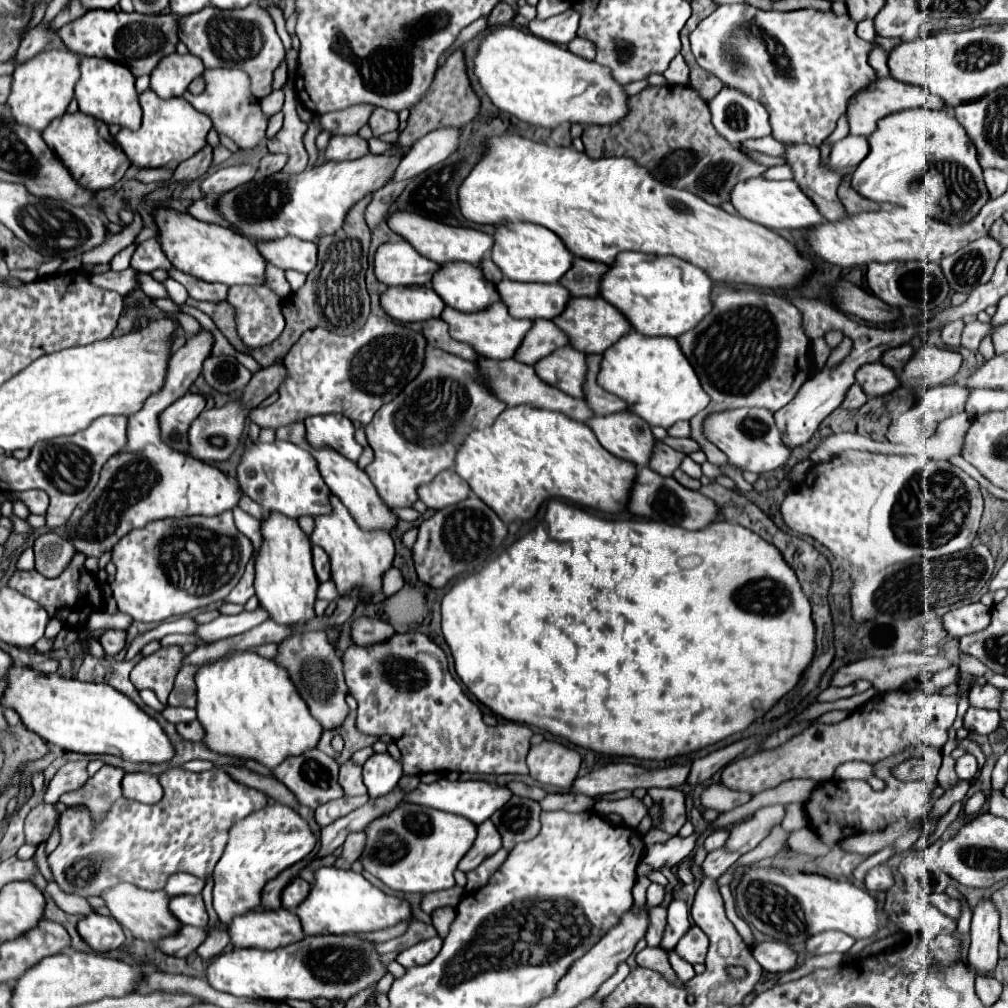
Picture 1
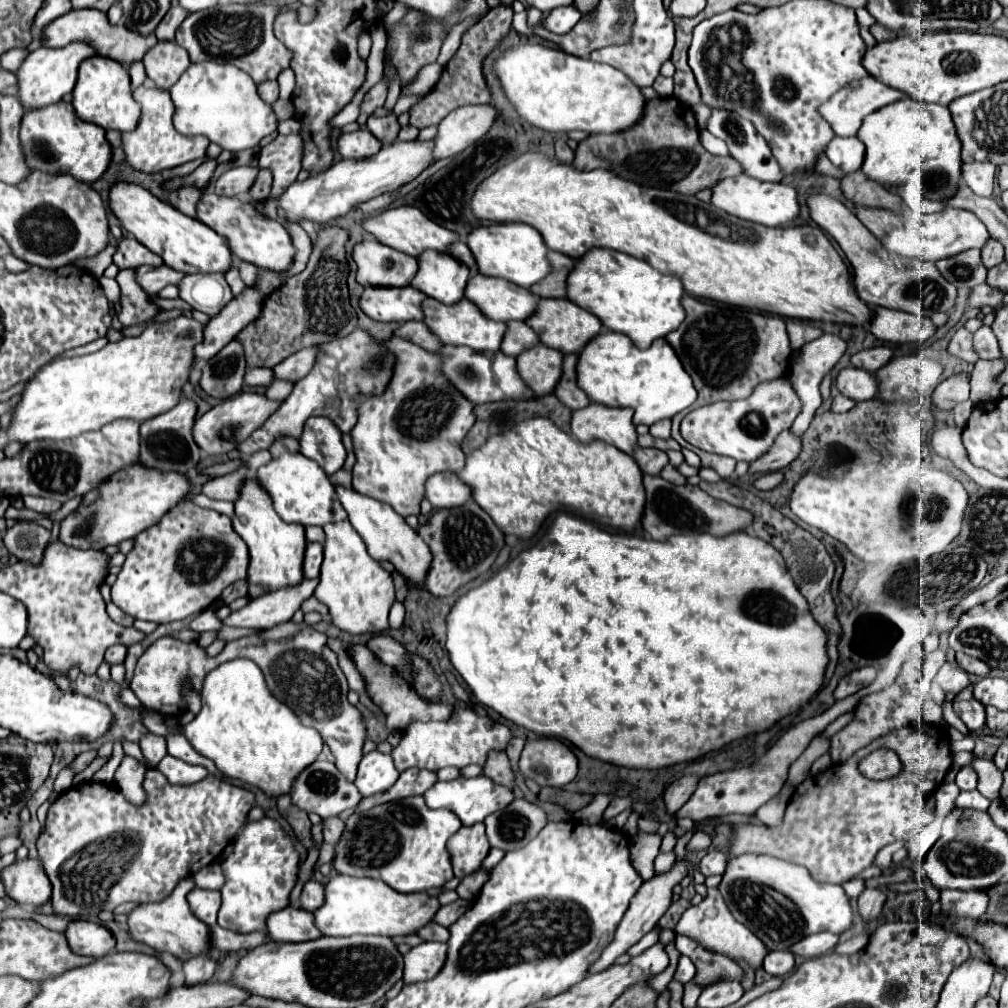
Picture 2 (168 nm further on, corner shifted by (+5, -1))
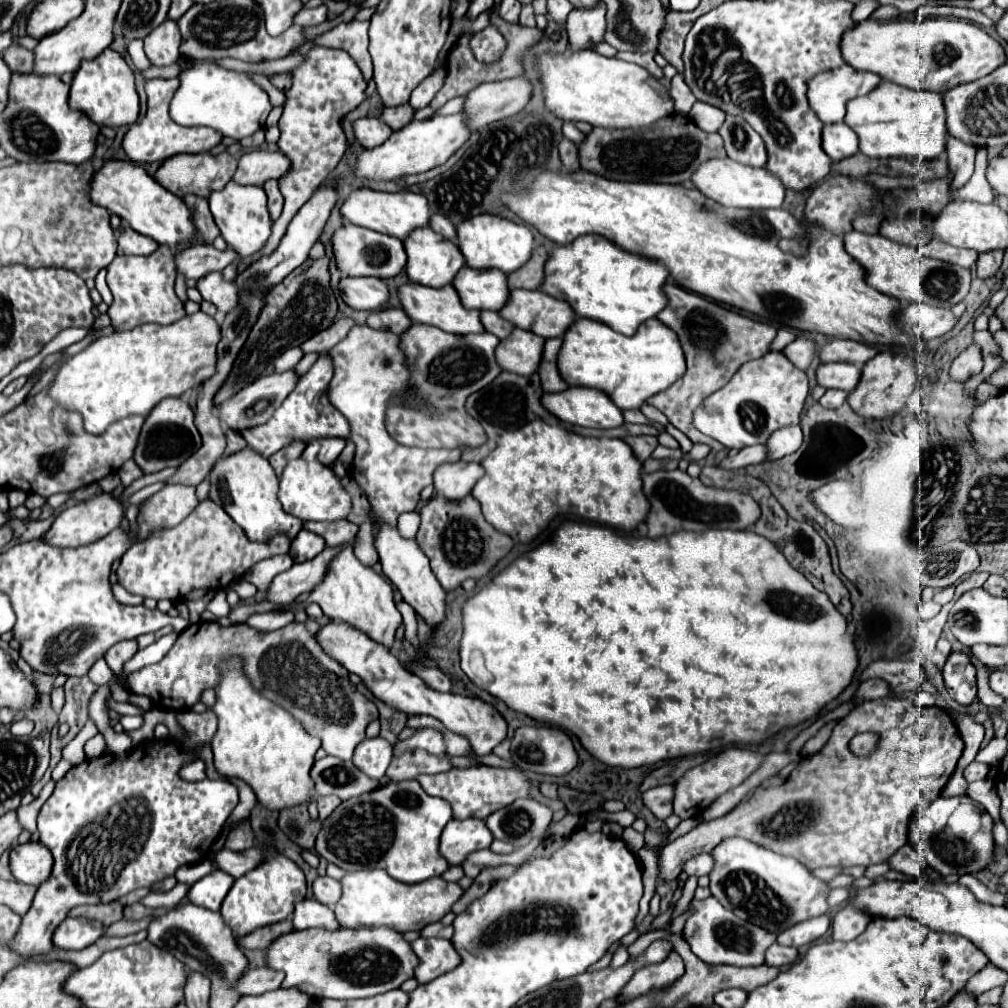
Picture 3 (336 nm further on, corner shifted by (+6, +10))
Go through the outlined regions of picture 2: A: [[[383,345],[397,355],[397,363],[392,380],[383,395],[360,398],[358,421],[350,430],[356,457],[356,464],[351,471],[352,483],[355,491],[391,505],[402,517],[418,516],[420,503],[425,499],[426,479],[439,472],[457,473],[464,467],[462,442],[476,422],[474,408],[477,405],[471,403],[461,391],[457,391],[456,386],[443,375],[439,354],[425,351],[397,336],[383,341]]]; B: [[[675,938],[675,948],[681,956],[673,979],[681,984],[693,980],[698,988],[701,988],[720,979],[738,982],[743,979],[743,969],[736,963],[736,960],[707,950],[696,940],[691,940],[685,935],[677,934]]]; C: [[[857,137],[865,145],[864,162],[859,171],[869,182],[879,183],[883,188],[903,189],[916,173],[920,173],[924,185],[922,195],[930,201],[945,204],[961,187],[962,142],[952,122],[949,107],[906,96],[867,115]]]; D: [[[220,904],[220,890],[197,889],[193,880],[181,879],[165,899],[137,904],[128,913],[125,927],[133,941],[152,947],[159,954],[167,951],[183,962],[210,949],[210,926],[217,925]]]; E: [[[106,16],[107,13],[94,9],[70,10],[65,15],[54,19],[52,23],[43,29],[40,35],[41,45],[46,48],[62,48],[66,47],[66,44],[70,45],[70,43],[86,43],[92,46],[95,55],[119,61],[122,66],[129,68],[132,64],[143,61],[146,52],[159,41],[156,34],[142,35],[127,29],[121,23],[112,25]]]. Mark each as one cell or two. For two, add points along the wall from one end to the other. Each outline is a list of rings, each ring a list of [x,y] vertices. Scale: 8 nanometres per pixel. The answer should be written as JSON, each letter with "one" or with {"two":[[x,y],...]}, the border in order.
{"A":"one","B":{"two":[[681,956],[686,956],[693,964],[693,980]]},"C":"one","D":{"two":[[193,887],[186,896],[189,910],[209,926]]},"E":"one"}

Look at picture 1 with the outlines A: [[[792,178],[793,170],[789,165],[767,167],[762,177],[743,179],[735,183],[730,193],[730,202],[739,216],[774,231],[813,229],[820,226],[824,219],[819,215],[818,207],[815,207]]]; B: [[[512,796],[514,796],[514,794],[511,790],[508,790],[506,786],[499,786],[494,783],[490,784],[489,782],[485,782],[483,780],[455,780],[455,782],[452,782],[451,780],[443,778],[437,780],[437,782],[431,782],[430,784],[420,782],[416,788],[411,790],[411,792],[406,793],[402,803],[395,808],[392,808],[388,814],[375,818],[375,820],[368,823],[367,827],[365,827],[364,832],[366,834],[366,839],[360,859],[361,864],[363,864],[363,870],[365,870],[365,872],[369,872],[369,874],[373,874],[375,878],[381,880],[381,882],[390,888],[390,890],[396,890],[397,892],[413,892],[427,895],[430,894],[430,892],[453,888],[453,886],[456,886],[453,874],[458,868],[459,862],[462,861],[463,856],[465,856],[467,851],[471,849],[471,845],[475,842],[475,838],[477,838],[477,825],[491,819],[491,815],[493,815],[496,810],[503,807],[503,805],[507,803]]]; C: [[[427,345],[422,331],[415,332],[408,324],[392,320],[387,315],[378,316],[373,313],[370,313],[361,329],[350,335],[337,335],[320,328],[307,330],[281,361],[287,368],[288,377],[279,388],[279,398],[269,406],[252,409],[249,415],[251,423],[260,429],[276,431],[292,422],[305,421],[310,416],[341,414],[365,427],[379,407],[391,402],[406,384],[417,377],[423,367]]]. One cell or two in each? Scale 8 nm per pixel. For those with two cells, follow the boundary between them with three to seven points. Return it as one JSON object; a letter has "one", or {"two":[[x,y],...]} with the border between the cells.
{"A":{"two":[[761,177],[774,180],[791,180]]},"B":{"two":[[402,803],[419,803],[456,813],[466,817],[476,825]]},"C":"one"}

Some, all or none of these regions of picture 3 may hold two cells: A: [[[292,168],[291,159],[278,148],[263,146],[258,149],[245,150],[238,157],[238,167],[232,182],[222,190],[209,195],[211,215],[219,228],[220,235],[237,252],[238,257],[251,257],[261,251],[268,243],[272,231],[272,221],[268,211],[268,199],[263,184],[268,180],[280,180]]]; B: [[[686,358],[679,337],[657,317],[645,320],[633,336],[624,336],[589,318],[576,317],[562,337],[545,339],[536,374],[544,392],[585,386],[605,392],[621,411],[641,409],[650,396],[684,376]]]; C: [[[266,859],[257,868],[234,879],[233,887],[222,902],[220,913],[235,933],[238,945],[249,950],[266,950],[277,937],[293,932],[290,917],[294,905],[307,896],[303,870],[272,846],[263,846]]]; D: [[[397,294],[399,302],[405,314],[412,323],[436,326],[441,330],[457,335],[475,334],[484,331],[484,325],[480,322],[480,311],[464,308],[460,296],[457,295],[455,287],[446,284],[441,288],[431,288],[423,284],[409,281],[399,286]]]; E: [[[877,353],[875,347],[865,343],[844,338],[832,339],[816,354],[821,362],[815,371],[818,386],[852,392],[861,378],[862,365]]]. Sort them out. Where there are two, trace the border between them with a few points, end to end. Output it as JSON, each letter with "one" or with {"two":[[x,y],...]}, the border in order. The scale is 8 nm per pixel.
{"A":{"two":[[232,181],[242,184],[255,184],[262,187]]},"B":{"two":[[562,337],[559,352],[556,356],[556,366],[559,375],[568,385]]},"C":{"two":[[289,919],[286,918],[262,927],[257,926],[252,931],[237,938]]},"D":"one","E":{"two":[[821,363],[849,361],[861,367]]}}

